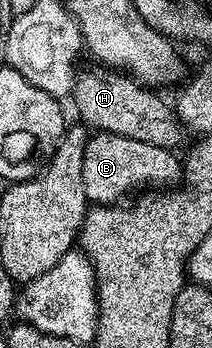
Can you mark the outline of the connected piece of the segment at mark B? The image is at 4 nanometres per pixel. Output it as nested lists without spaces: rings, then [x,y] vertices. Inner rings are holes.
[[[98,132],[91,135],[84,152],[84,190],[87,201],[94,206],[114,206],[125,201],[122,199],[129,192],[145,184],[177,185],[183,179],[184,168],[174,155],[169,148],[152,146],[152,142],[136,142],[136,138],[124,138],[120,134]]]

